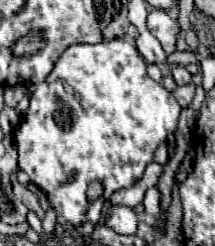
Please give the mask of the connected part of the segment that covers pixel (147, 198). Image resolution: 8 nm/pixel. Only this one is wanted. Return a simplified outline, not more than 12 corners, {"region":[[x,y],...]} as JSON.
{"region":[[156,187],[146,189],[146,213],[156,217],[160,213],[160,193]]}

